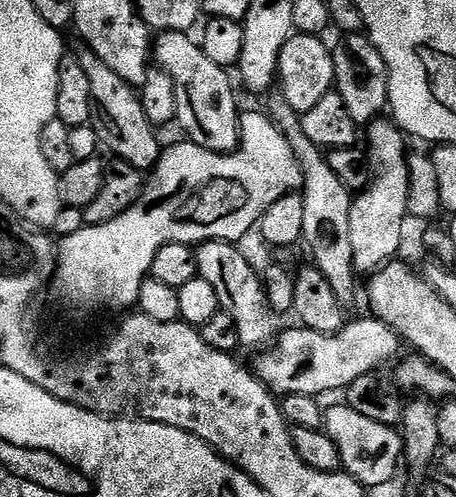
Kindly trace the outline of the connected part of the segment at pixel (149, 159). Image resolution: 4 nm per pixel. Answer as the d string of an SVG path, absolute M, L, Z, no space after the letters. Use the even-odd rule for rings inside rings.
M89 52L77 55L78 63L88 72L88 84L92 84L92 100L94 101L94 114L92 125L99 143L111 150L113 157L120 162L132 164L132 168L149 172L154 169L163 147L158 146L156 127L144 116L142 99L139 91L120 80L104 60Z

